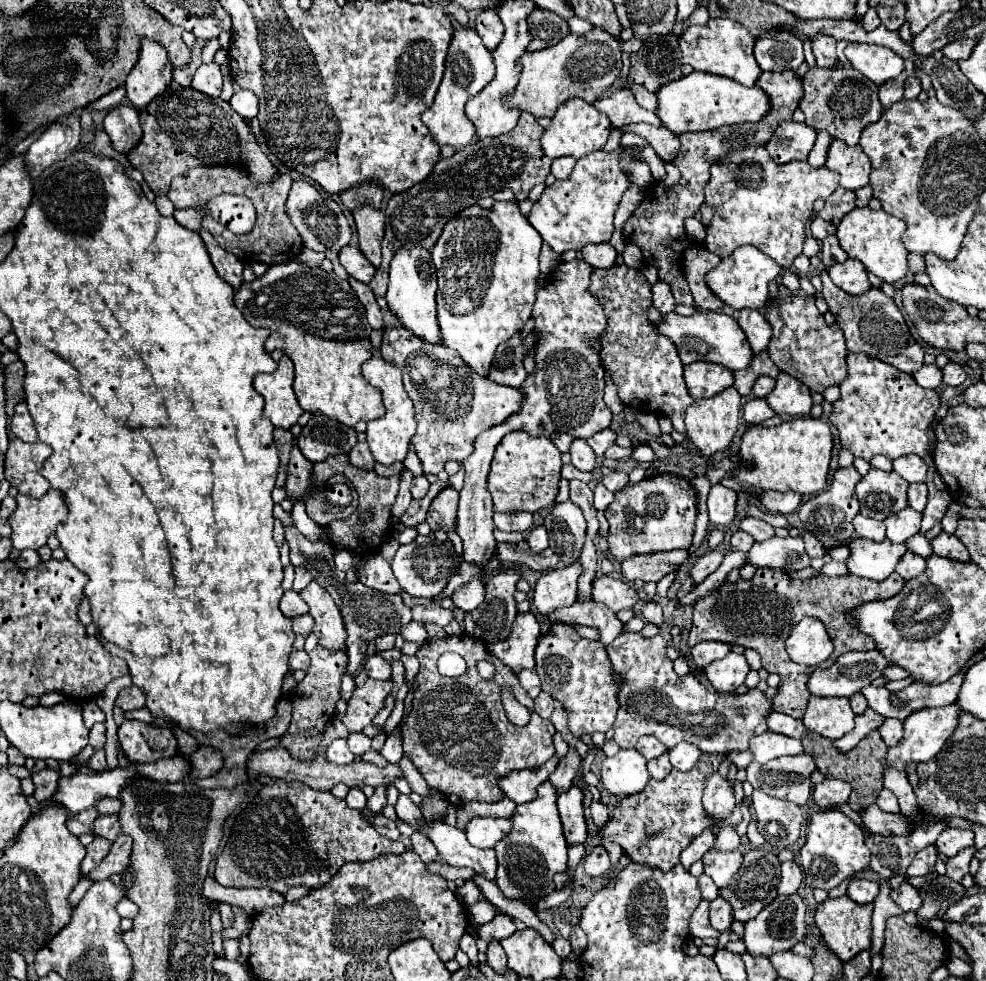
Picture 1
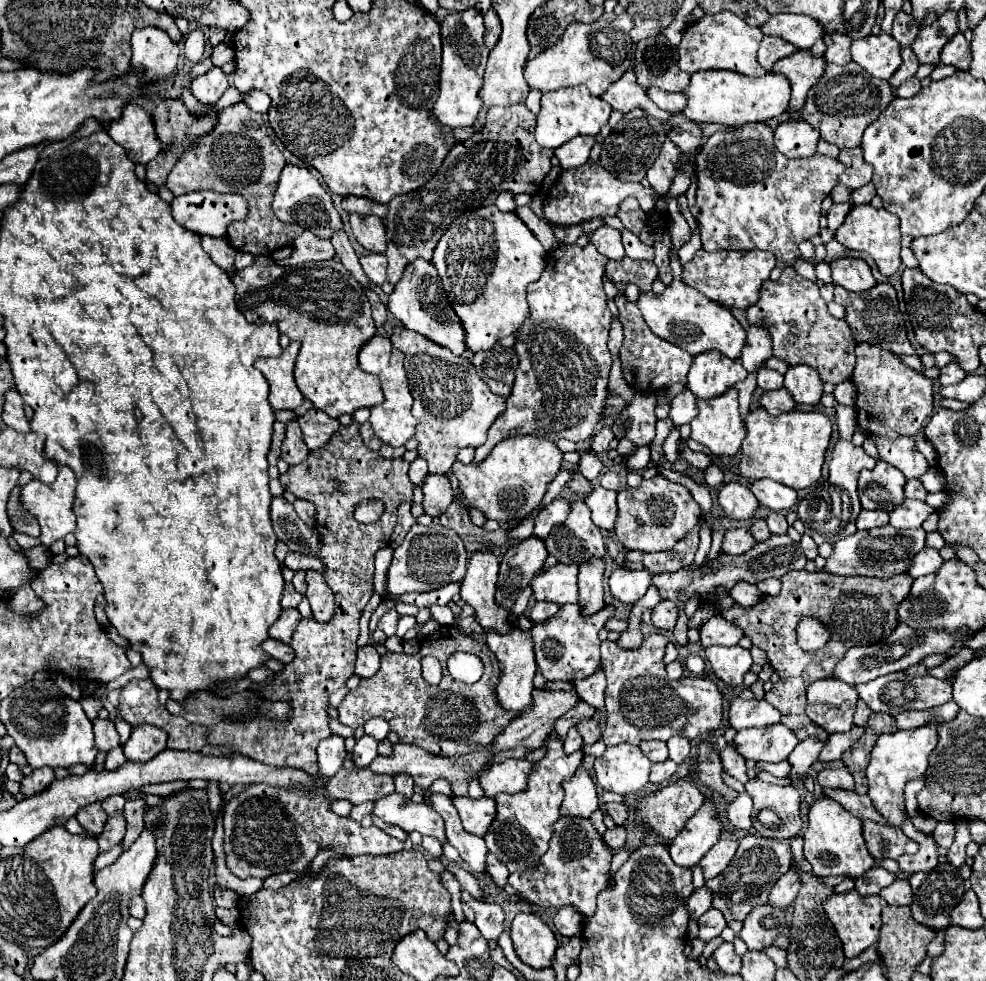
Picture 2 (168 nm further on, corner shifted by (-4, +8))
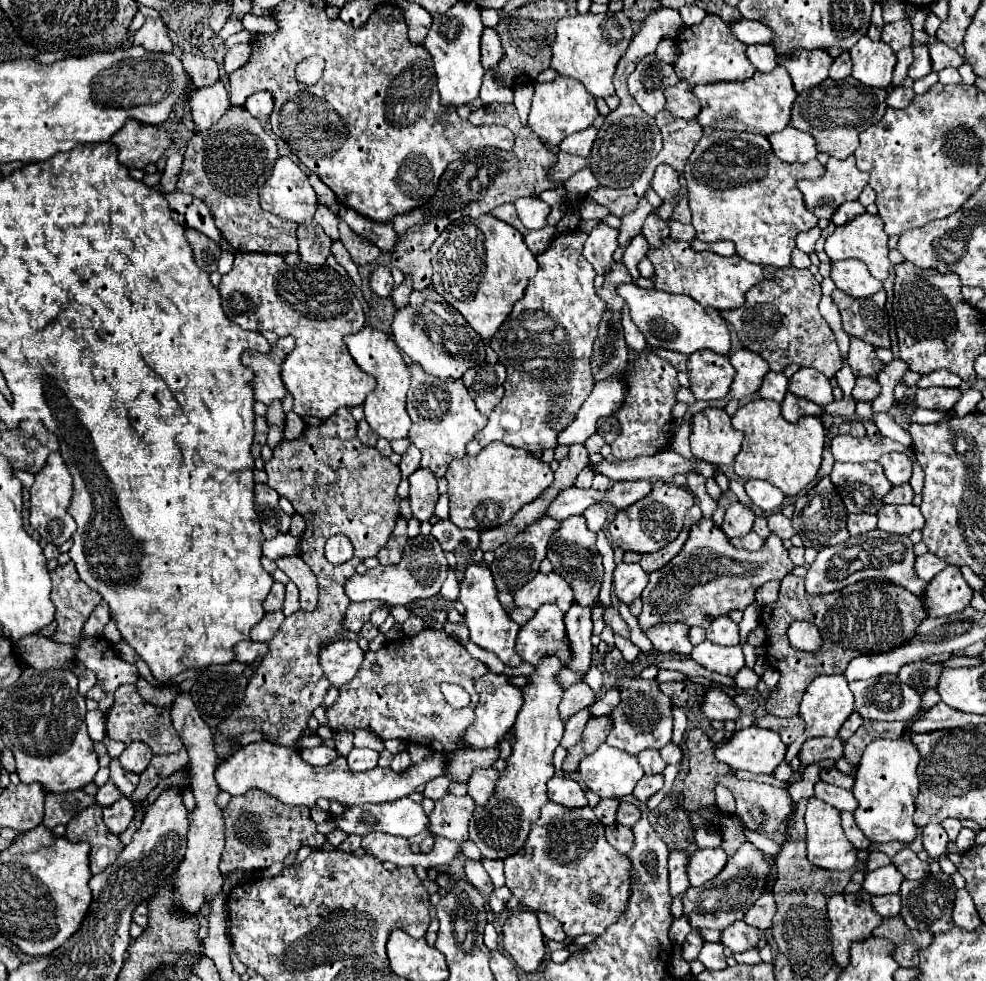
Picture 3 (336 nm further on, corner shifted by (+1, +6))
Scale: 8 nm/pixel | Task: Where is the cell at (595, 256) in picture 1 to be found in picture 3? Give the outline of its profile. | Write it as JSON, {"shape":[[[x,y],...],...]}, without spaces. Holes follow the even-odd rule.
{"shape":[[[599,222],[587,242],[585,242],[585,248],[583,248],[583,256],[591,262],[591,266],[595,268],[597,274],[605,276],[609,270],[611,270],[611,264],[613,264],[613,252],[617,250],[619,242],[617,242],[617,236],[619,232],[603,222]]]}

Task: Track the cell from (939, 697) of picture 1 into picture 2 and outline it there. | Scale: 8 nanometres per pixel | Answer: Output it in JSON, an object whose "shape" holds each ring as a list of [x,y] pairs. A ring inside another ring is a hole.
{"shape":[[[894,672],[894,674],[886,674],[880,676],[872,682],[860,684],[858,688],[858,696],[868,704],[868,708],[872,712],[886,712],[896,716],[896,712],[904,712],[904,710],[924,710],[924,708],[932,708],[932,706],[940,706],[946,704],[948,700],[952,700],[952,684],[934,676],[922,676],[922,678],[912,678],[904,672]]]}

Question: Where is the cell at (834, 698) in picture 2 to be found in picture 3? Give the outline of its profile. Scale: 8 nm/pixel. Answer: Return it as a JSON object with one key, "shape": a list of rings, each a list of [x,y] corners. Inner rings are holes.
{"shape":[[[819,676],[811,682],[811,686],[807,686],[803,700],[801,700],[801,712],[799,716],[805,720],[807,730],[803,734],[803,738],[797,738],[795,742],[787,747],[785,761],[790,763],[797,756],[797,750],[801,746],[803,740],[807,738],[815,738],[815,736],[837,736],[839,728],[843,726],[843,722],[849,718],[849,714],[855,710],[853,704],[853,694],[847,686],[847,680],[843,676]]]}

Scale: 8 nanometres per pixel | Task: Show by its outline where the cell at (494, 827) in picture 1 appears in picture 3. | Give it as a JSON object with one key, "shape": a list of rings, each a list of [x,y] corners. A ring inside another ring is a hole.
{"shape":[[[443,796],[435,802],[435,810],[429,816],[429,830],[435,836],[463,842],[469,838],[469,820],[473,816],[475,802],[471,796]]]}

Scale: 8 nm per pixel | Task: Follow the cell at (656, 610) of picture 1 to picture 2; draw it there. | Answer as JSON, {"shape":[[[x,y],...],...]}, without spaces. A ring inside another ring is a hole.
{"shape":[[[662,600],[652,612],[652,624],[662,632],[672,632],[676,620],[678,620],[678,608],[668,600]]]}

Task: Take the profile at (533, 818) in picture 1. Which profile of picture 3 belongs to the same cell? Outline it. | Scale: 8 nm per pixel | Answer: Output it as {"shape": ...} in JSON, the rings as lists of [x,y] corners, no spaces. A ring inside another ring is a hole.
{"shape":[[[543,658],[535,674],[531,674],[531,686],[523,688],[525,704],[521,706],[513,726],[517,740],[511,746],[513,754],[507,758],[507,770],[501,774],[491,800],[485,806],[477,806],[469,822],[469,838],[475,840],[483,858],[505,860],[523,850],[531,824],[539,818],[541,808],[549,802],[547,782],[555,776],[553,752],[563,738],[563,722],[557,714],[563,690],[555,682],[555,674],[561,668],[563,666],[557,662],[557,658]]]}

